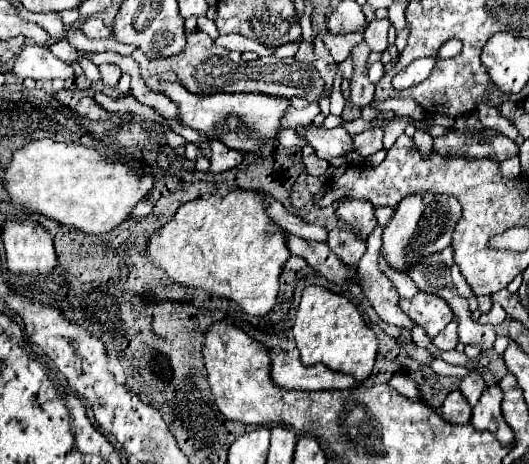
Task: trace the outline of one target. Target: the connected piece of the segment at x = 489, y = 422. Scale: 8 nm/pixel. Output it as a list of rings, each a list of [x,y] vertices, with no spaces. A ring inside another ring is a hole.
[[[497,385],[487,387],[485,393],[481,395],[479,403],[473,407],[471,425],[477,431],[493,433],[497,439],[501,439],[503,445],[511,445],[513,431],[509,429],[509,425],[501,417],[501,399],[503,399],[503,391]]]

